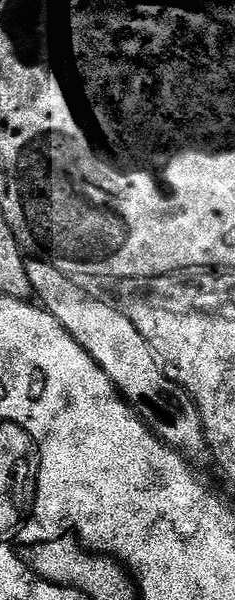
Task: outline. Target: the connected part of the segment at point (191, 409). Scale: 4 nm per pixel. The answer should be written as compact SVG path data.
M29 259L26 263L26 278L30 278L32 296L38 301L39 307L58 318L74 342L78 342L78 346L82 346L82 350L94 358L132 411L159 440L189 458L195 458L200 451L205 451L204 423L196 403L188 397L184 388L180 388L164 373L160 361L150 350L146 338L138 334L138 326L134 326L127 311L120 309L119 312L114 305L79 288L76 285L79 283L58 270L56 263L51 260Z

